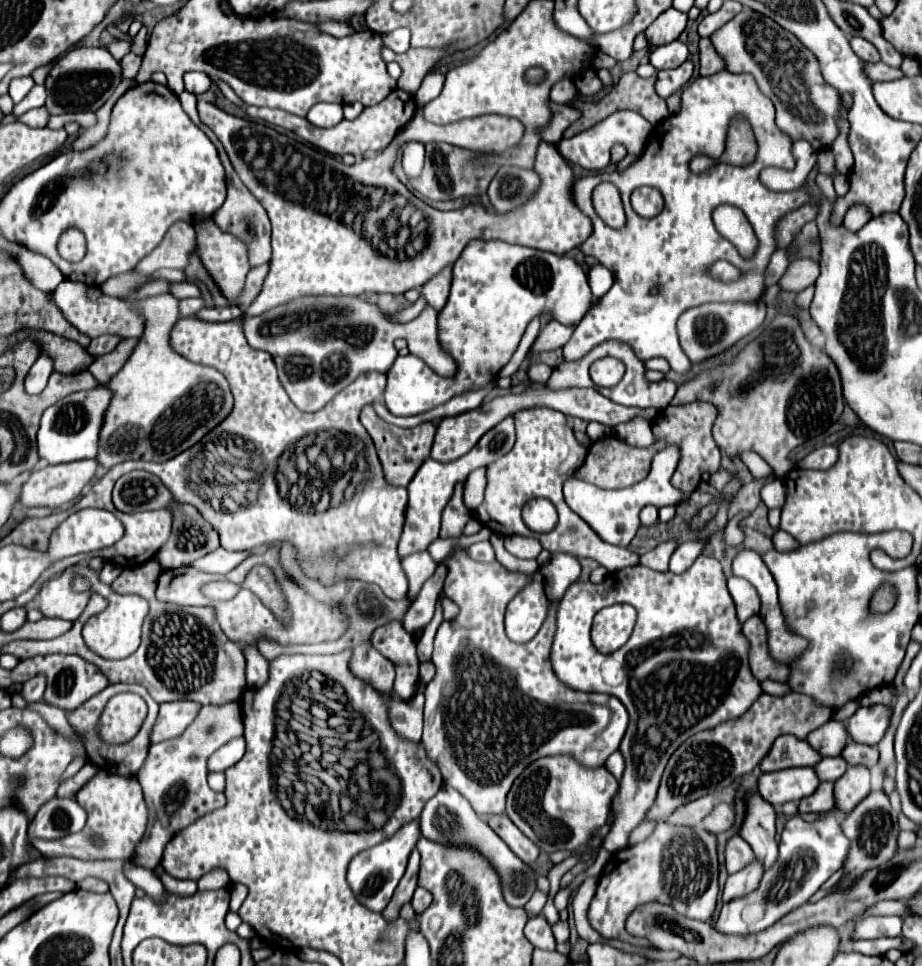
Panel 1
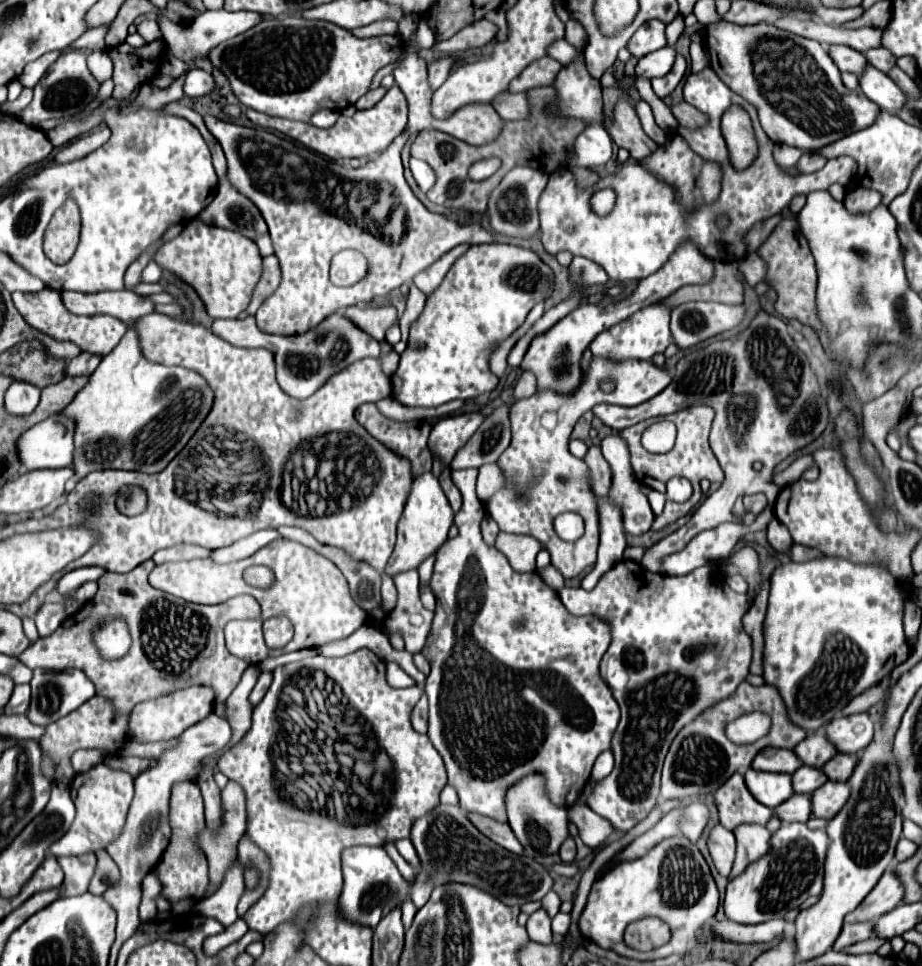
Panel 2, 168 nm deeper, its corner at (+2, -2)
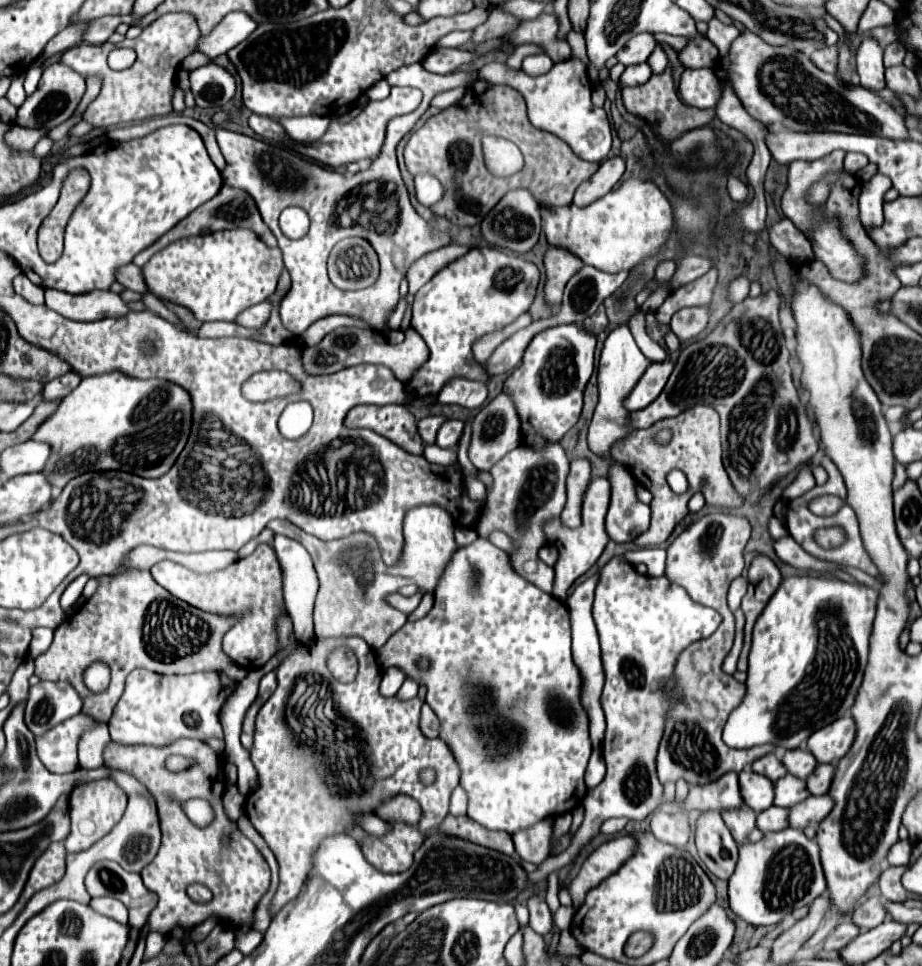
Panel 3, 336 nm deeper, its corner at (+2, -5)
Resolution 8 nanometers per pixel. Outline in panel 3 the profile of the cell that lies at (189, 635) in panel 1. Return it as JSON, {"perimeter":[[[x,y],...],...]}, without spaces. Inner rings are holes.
{"perimeter":[[[131,570],[127,574],[121,574],[121,576],[115,576],[109,580],[105,580],[105,576],[101,576],[99,582],[101,582],[101,586],[93,594],[93,598],[89,598],[75,616],[67,618],[55,630],[51,648],[45,654],[41,654],[39,658],[35,658],[35,676],[41,680],[51,680],[51,682],[61,682],[61,680],[69,682],[83,700],[83,708],[81,708],[83,714],[95,718],[97,722],[107,722],[111,718],[111,712],[113,712],[117,700],[123,694],[127,674],[133,672],[135,668],[153,670],[157,674],[191,674],[195,670],[223,670],[225,674],[229,674],[229,678],[235,678],[235,682],[241,682],[247,676],[247,670],[231,664],[229,658],[221,650],[221,638],[235,624],[233,618],[213,616],[213,614],[207,614],[203,610],[189,606],[183,600],[177,600],[165,588],[161,588],[147,570],[145,572]],[[97,660],[107,662],[107,666],[111,668],[111,684],[101,694],[93,694],[91,690],[87,690],[83,686],[83,678],[81,678],[83,670],[91,662],[97,662]]]}

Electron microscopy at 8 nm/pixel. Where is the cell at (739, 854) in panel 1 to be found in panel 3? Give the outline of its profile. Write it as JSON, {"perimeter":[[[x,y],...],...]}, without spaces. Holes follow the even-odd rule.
{"perimeter":[[[705,810],[695,826],[697,854],[711,874],[727,880],[737,864],[737,842],[731,838],[721,814]]]}

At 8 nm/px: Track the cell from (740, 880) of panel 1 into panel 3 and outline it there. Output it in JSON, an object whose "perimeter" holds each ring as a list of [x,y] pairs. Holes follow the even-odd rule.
{"perimeter":[[[731,808],[731,810],[723,810],[723,820],[731,832],[731,836],[735,838],[737,844],[745,844],[747,834],[755,828],[755,818],[757,814],[751,808]]]}

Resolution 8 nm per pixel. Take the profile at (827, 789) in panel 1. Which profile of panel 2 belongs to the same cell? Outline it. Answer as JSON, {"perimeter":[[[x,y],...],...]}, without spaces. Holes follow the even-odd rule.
{"perimeter":[[[795,793],[791,799],[787,799],[787,803],[781,803],[781,807],[777,809],[781,821],[789,821],[789,823],[791,821],[807,823],[811,813],[813,813],[813,803],[809,793]]]}

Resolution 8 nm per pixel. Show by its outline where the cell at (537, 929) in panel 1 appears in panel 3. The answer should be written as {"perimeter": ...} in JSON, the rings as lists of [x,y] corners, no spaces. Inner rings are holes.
{"perimeter":[[[531,896],[527,900],[527,908],[529,908],[529,914],[531,914],[531,920],[529,920],[529,926],[537,932],[537,934],[547,934],[551,932],[551,926],[553,926],[553,920],[551,920],[551,912],[545,904],[545,898],[543,896]]]}

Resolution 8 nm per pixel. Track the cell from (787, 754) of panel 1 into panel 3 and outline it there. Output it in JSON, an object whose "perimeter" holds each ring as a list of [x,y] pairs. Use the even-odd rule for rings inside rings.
{"perimeter":[[[767,754],[767,756],[759,758],[759,760],[755,760],[751,768],[753,768],[757,774],[761,774],[761,776],[773,780],[773,782],[779,780],[779,778],[783,778],[783,776],[787,774],[785,766],[781,764],[781,760],[779,760],[775,754]]]}

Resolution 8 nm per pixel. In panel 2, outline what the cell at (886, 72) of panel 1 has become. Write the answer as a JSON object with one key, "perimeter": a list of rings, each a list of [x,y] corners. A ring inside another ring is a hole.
{"perimeter":[[[831,45],[829,55],[833,57],[833,61],[841,73],[855,73],[857,77],[861,77],[863,69],[867,67],[865,55],[851,47],[845,47],[845,45]]]}

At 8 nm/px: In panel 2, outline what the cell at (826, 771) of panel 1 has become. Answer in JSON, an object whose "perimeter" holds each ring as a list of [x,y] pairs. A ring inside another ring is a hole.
{"perimeter":[[[799,767],[799,771],[793,773],[793,779],[795,779],[795,793],[799,791],[815,791],[819,789],[823,783],[829,781],[829,777],[823,773],[823,769],[819,767]]]}

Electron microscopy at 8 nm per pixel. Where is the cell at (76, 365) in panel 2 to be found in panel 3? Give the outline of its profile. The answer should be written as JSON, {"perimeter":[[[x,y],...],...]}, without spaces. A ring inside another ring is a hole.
{"perimeter":[[[67,372],[65,376],[59,376],[51,382],[47,382],[39,394],[41,400],[47,400],[47,402],[53,402],[53,400],[61,400],[65,398],[71,390],[75,390],[81,382],[81,376],[75,374],[75,372]]]}

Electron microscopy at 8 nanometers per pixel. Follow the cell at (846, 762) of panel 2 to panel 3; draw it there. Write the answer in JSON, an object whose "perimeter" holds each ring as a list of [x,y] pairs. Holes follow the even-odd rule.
{"perimeter":[[[819,764],[813,770],[813,774],[805,780],[809,794],[811,796],[823,796],[823,794],[827,794],[831,778],[833,778],[833,772],[835,772],[835,768],[831,764]]]}

